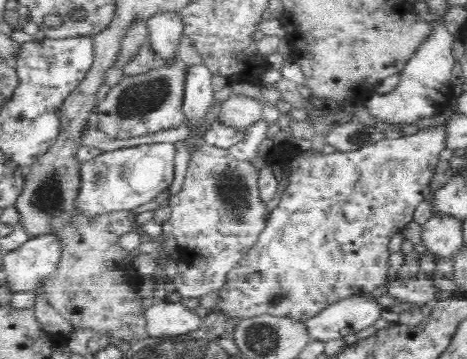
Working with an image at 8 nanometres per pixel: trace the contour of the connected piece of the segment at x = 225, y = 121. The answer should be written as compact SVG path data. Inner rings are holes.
M249 96L230 97L220 105L220 113L216 122L224 128L232 128L244 132L262 121L262 104Z

